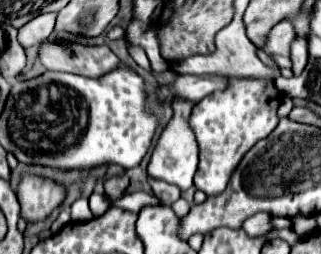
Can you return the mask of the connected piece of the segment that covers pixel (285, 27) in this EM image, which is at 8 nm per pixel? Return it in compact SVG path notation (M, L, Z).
M284 19L282 23L276 25L276 29L270 31L268 35L268 45L264 47L266 55L284 55L288 57L288 51L290 51L290 43L292 39L296 37L296 31L294 31L294 23L290 19Z

